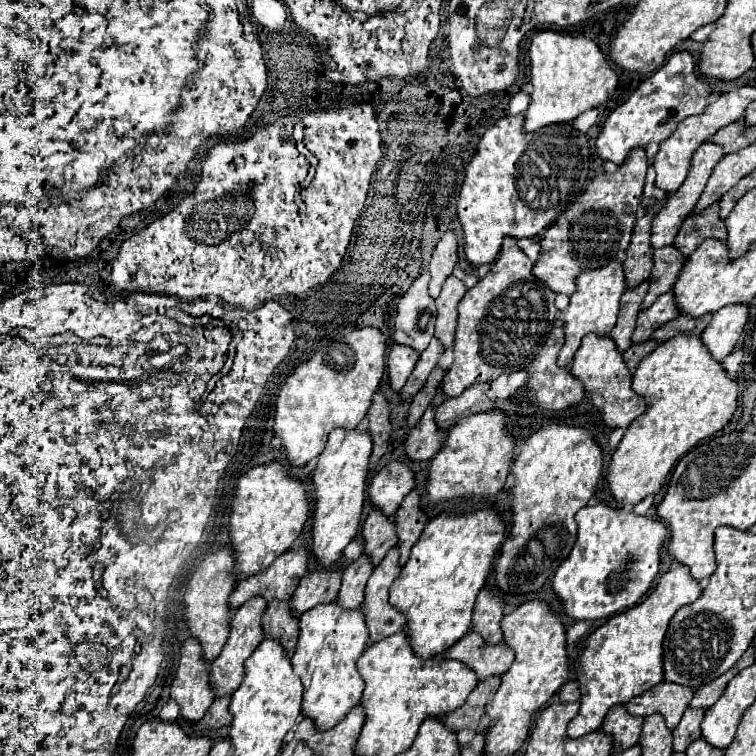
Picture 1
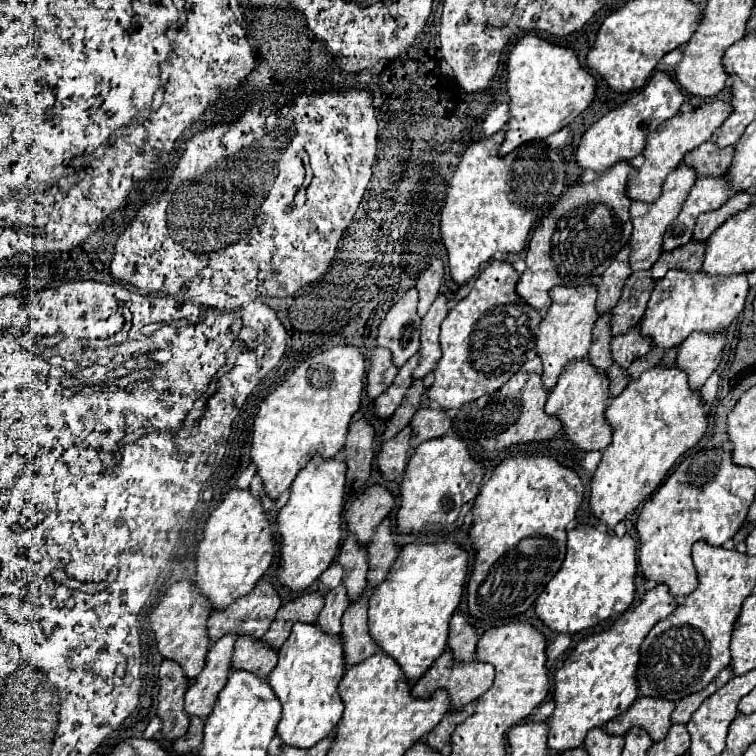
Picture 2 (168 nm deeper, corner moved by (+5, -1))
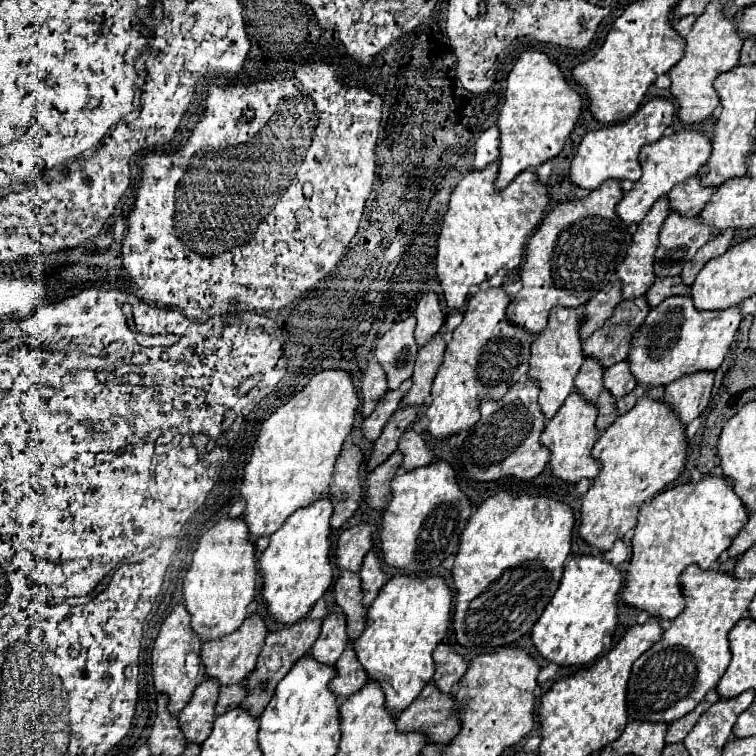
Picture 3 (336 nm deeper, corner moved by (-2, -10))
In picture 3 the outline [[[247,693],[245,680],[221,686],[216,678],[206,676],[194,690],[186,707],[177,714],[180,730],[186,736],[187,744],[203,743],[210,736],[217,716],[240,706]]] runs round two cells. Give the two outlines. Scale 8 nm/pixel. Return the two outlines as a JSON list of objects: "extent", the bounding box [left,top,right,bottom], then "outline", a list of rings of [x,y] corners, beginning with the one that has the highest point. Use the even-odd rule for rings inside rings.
[{"extent":[178,676,220,744],"outline":[[[206,676],[206,679],[196,687],[193,697],[180,713],[178,721],[180,730],[187,739],[187,744],[204,742],[212,732],[216,702],[220,691],[220,683],[216,678]]]},{"extent":[215,680,247,716],"outline":[[[245,680],[233,685],[223,685],[220,687],[218,702],[216,702],[215,715],[220,716],[228,709],[240,706],[247,696],[247,684]]]}]

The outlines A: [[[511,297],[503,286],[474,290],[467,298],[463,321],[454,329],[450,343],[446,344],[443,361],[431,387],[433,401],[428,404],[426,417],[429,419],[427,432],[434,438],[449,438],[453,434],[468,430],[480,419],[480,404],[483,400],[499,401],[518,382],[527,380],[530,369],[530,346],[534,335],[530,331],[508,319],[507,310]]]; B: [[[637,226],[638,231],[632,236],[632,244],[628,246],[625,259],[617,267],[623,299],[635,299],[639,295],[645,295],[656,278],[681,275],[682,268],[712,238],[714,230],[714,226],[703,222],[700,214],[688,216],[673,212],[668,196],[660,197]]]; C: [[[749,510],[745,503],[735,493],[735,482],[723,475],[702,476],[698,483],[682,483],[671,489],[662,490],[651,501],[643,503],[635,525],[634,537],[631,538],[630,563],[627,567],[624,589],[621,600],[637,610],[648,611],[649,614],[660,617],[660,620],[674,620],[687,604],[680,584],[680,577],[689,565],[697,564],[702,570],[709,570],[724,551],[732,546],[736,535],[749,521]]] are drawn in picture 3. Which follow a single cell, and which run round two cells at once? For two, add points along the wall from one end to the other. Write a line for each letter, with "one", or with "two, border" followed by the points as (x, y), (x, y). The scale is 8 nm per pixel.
A: one
B: two, border (672, 211), (664, 219), (659, 230), (653, 262), (653, 271), (657, 277)
C: one

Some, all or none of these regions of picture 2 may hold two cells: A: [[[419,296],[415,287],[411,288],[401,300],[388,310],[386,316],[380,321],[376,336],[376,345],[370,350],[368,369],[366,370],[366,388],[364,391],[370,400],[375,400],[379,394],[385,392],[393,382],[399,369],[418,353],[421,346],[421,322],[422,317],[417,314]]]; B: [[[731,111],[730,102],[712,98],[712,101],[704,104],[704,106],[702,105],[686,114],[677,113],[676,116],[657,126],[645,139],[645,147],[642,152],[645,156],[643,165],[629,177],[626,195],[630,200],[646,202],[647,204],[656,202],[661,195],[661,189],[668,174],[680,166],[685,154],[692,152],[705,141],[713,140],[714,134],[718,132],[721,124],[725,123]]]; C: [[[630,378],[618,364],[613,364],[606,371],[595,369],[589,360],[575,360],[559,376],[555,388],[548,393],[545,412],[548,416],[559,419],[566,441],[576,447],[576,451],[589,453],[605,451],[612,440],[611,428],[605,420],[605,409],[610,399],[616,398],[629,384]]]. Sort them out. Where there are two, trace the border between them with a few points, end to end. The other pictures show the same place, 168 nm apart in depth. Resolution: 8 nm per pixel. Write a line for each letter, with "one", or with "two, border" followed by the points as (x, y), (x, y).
A: two, border (375, 346), (384, 347), (390, 353), (392, 364), (397, 369)
B: one
C: two, border (604, 371), (608, 380), (608, 396), (610, 398)

